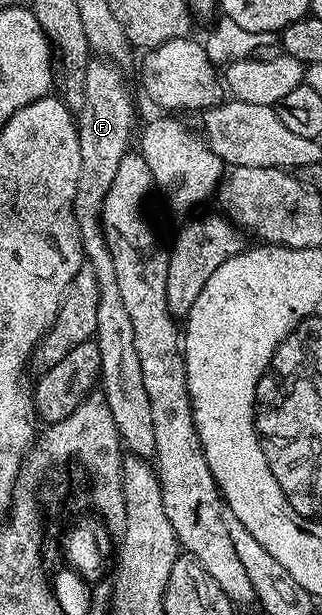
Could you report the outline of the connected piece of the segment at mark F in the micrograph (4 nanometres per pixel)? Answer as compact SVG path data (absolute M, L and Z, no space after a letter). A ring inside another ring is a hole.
M90 60L84 76L84 106L77 111L78 139L80 140L80 184L76 184L76 200L74 211L78 217L82 253L85 261L96 272L96 280L100 284L100 305L96 315L96 332L94 338L100 348L100 392L106 397L108 408L112 412L112 420L118 429L123 447L131 455L143 460L155 457L156 435L152 432L152 404L148 402L148 391L144 388L144 376L140 372L140 356L136 356L136 336L132 329L132 320L124 305L124 296L120 292L120 283L116 280L116 264L112 262L112 252L108 248L108 240L102 231L102 205L104 196L108 196L108 188L112 188L112 179L116 176L116 168L120 168L120 160L131 149L130 133L134 130L134 102L130 99L130 90L122 79L123 71L109 60Z

